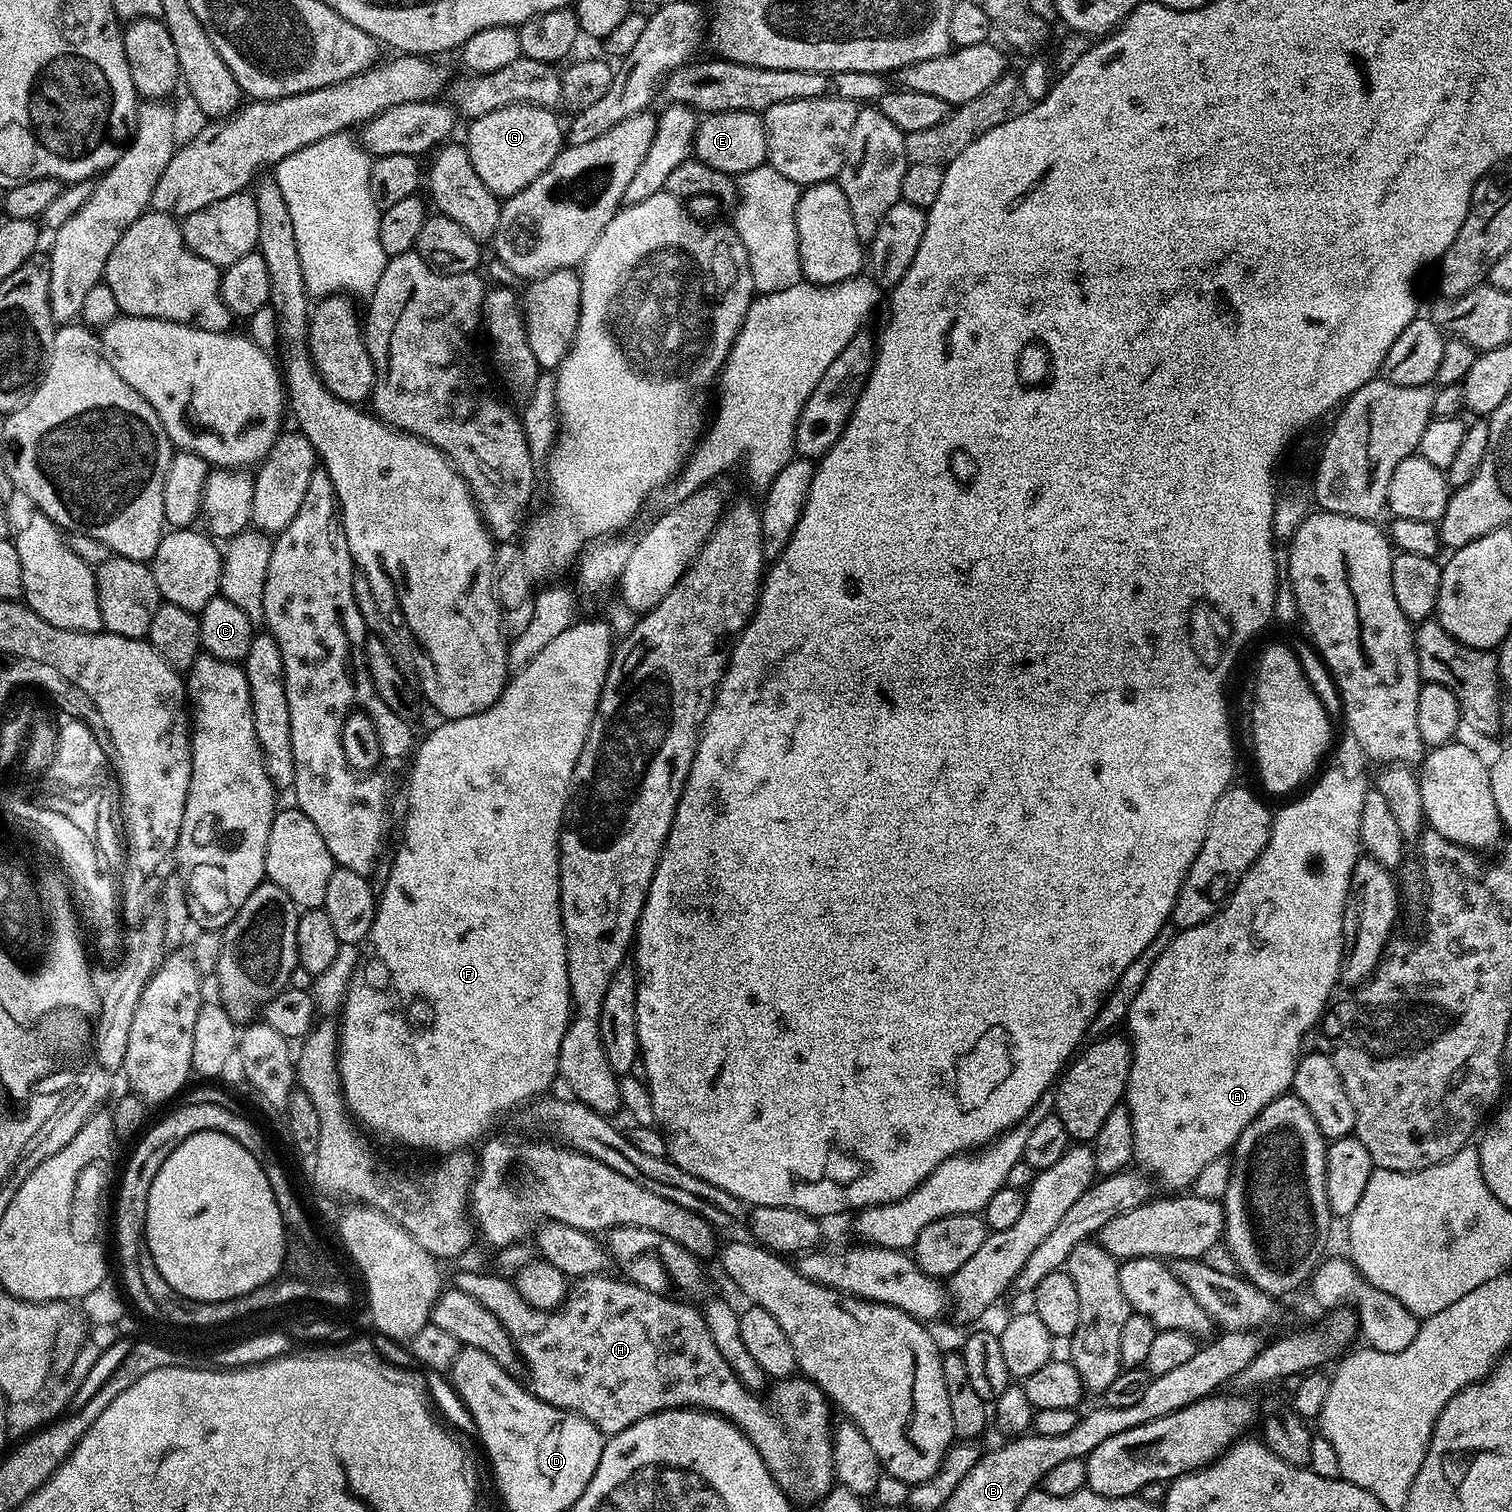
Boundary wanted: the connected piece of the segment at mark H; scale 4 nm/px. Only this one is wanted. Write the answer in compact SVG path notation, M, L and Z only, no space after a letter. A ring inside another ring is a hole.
M489 1270L460 1272L454 1280L454 1287L480 1302L508 1331L517 1357L523 1367L524 1364L528 1367L527 1387L539 1400L578 1413L605 1437L616 1436L644 1416L671 1408L715 1412L718 1416L725 1416L735 1428L746 1434L746 1438L750 1438L754 1450L758 1450L762 1462L766 1462L766 1470L770 1470L776 1485L789 1497L797 1501L819 1502L833 1488L836 1480L832 1453L834 1408L824 1391L807 1378L789 1378L773 1383L765 1396L742 1386L734 1370L726 1366L726 1358L718 1354L718 1346L714 1346L714 1338L710 1338L710 1330L706 1330L703 1315L697 1309L695 1312L691 1303L659 1296L631 1280L615 1280L612 1274L573 1279L563 1304L551 1310L530 1306L520 1297L511 1279L498 1277Z

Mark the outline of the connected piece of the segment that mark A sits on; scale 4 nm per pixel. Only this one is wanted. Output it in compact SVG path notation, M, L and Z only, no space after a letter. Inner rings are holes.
M1332 768L1305 796L1297 795L1295 797L1297 800L1293 804L1280 809L1277 807L1272 818L1270 838L1262 854L1258 854L1248 873L1236 884L1232 895L1216 915L1211 916L1206 922L1177 931L1174 942L1170 942L1170 946L1166 946L1166 950L1158 954L1150 974L1146 974L1146 982L1142 982L1142 990L1138 990L1138 998L1134 998L1134 1006L1130 1006L1126 1036L1132 1046L1132 1065L1123 1103L1132 1119L1136 1151L1134 1160L1145 1173L1153 1177L1156 1175L1166 1187L1172 1188L1168 1190L1191 1189L1198 1174L1210 1162L1219 1156L1229 1155L1235 1149L1236 1140L1242 1134L1242 1130L1246 1130L1246 1126L1254 1122L1259 1112L1266 1110L1270 1102L1285 1095L1292 1087L1294 1070L1305 1047L1304 1035L1319 1025L1320 1018L1328 1007L1328 1001L1337 991L1340 980L1340 963L1344 957L1342 918L1346 894L1350 890L1350 874L1362 855L1360 827L1365 791L1366 783L1364 784L1362 777L1347 776L1342 769Z

